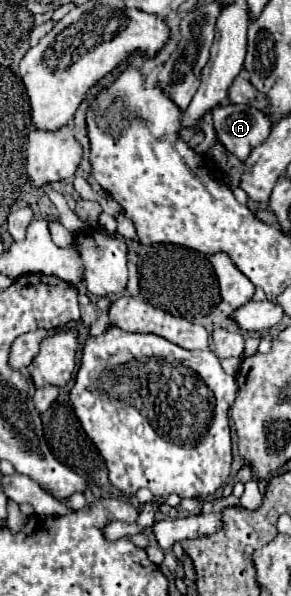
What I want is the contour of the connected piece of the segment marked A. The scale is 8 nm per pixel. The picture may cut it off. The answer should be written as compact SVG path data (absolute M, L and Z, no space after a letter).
M231 103L213 111L213 125L223 147L241 161L271 133L263 111Z

